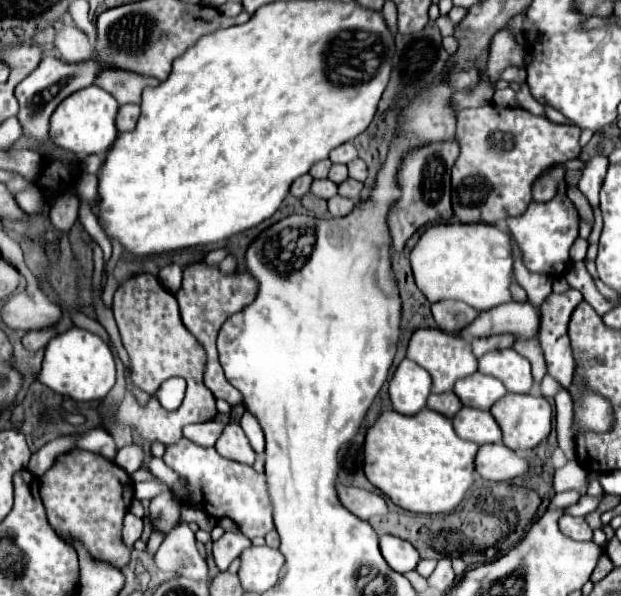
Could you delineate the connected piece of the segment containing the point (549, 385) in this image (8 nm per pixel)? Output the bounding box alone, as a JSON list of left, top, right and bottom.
[539,374,561,398]

